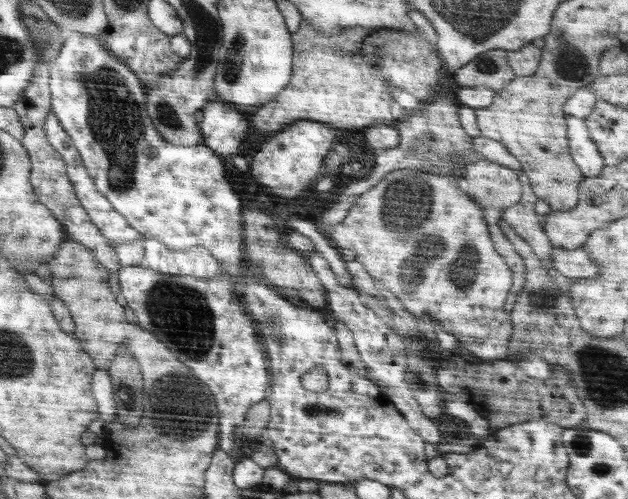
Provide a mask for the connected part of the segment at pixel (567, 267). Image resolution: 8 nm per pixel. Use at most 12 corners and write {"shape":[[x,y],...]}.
{"shape":[[582,246],[553,247],[550,264],[561,275],[595,277],[598,265]]}

